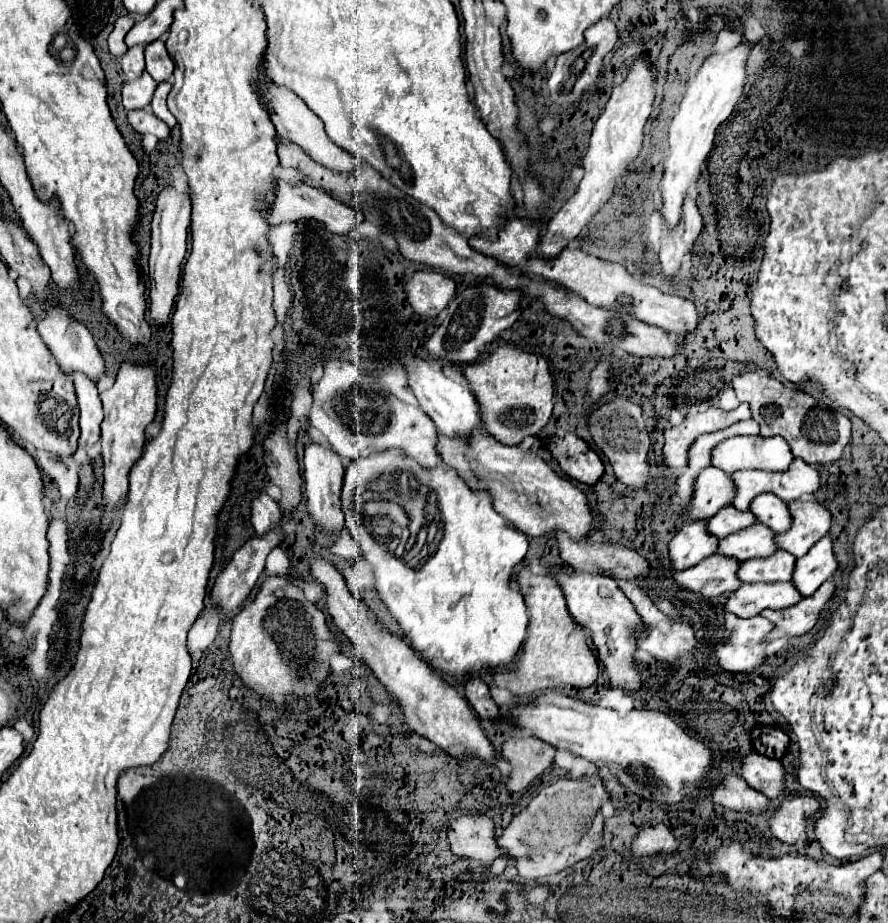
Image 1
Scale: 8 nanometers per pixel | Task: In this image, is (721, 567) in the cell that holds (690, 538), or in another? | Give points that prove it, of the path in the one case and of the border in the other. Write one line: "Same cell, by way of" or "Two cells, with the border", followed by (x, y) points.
Two cells, with the border (673, 572), (686, 570), (691, 566), (696, 566), (697, 564), (699, 564), (699, 562), (703, 561), (703, 558), (715, 555), (716, 553)

